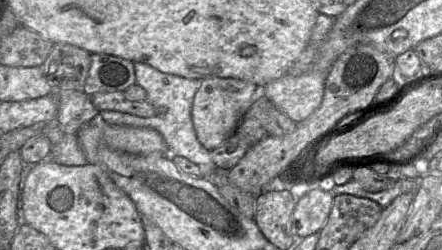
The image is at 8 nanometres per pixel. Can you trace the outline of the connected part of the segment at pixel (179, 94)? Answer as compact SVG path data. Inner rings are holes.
M134 62L134 71L137 85L147 93L146 101L151 103L157 114L153 117L139 117L119 111L101 111L100 118L107 124L129 127L143 127L158 131L168 146L168 156L182 156L197 164L203 173L203 178L210 178L216 171L211 151L199 142L192 122L191 110L194 97L202 80L188 79L172 74L163 73L148 64Z

